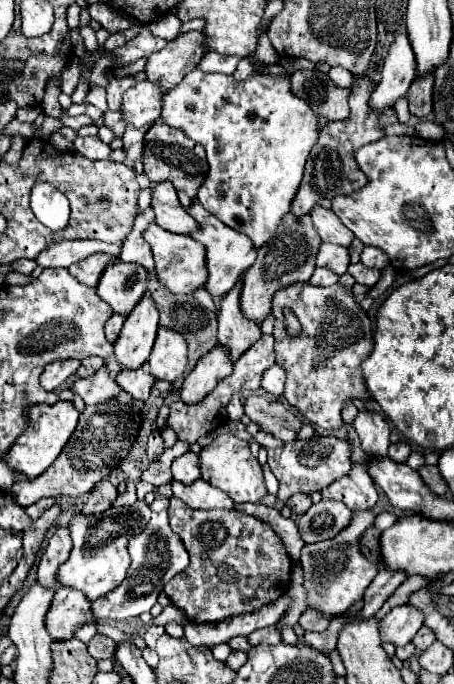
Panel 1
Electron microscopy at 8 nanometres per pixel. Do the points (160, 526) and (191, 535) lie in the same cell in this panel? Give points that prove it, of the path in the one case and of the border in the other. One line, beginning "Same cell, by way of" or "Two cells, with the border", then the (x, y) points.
Two cells, with the border (163, 592), (164, 587), (190, 564), (190, 556), (182, 538), (178, 537), (178, 534), (174, 533), (174, 530), (170, 527), (169, 500)

